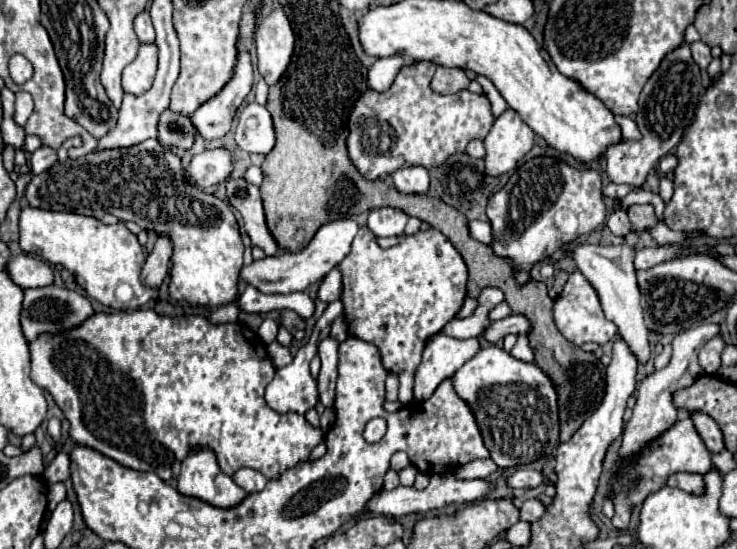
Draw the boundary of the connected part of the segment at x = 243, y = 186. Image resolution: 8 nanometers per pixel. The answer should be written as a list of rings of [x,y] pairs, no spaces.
[[[228,179],[226,181],[226,197],[232,207],[236,207],[244,219],[244,229],[252,239],[254,247],[260,247],[266,255],[278,255],[280,249],[274,245],[274,237],[266,229],[260,189],[246,179]]]

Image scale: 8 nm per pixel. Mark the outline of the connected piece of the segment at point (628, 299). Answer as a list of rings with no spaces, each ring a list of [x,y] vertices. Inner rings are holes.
[[[632,205],[628,207],[628,217],[632,223],[632,231],[626,235],[626,245],[620,247],[602,247],[602,245],[578,245],[572,251],[568,249],[566,255],[570,255],[578,269],[584,273],[584,277],[594,285],[594,289],[598,291],[598,297],[602,301],[602,311],[604,315],[616,323],[620,337],[626,341],[628,349],[632,351],[632,355],[638,359],[638,365],[646,365],[652,349],[650,349],[650,331],[644,323],[644,311],[640,305],[640,287],[638,287],[638,279],[636,279],[636,269],[632,265],[634,259],[634,243],[638,239],[638,233],[648,229],[650,225],[654,225],[658,219],[654,215],[654,207],[652,205]]]

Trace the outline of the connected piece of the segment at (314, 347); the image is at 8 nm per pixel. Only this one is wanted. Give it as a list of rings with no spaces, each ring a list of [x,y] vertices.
[[[318,331],[310,335],[306,349],[300,349],[294,361],[276,370],[266,389],[266,403],[278,413],[306,413],[318,403],[318,383],[310,375],[310,361],[318,351]]]

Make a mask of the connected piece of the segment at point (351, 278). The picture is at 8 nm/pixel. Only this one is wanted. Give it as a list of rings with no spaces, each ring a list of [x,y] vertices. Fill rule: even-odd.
[[[360,227],[352,243],[350,255],[342,263],[338,263],[338,269],[342,271],[342,283],[344,283],[340,301],[344,305],[344,321],[348,325],[348,335],[378,347],[384,369],[398,375],[400,379],[398,401],[402,405],[410,403],[414,389],[414,375],[420,365],[422,351],[428,339],[440,333],[464,303],[468,267],[462,255],[438,229],[418,231],[416,235],[408,235],[404,243],[394,245],[390,249],[382,249],[376,243],[376,235],[368,227]]]

